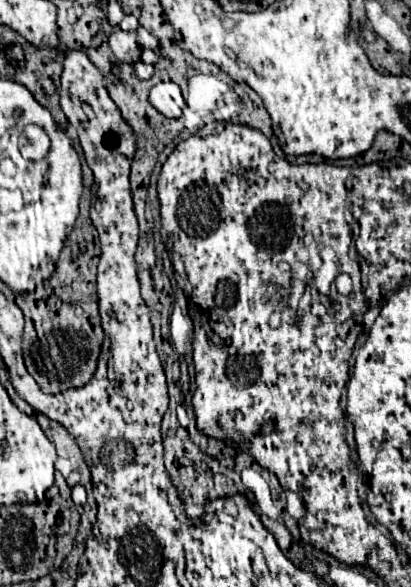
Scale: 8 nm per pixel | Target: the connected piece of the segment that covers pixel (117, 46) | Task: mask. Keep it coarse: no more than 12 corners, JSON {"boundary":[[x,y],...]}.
{"boundary":[[116,30],[108,38],[118,62],[140,60],[136,32]]}

